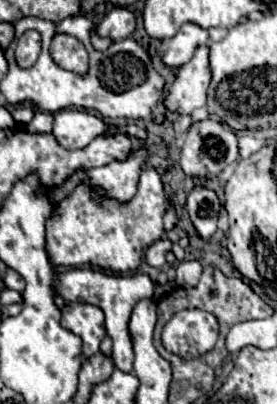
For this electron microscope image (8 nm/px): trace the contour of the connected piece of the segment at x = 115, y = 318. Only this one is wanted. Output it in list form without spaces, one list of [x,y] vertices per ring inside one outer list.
[[[68,269],[66,273],[60,275],[56,291],[60,295],[66,295],[66,299],[70,299],[70,301],[90,303],[90,305],[96,305],[104,311],[106,333],[112,339],[114,365],[120,371],[130,373],[132,371],[132,361],[134,361],[134,349],[132,349],[132,339],[130,339],[130,331],[128,331],[128,321],[130,321],[130,313],[136,307],[136,303],[146,299],[146,297],[152,297],[152,293],[154,293],[152,279],[144,273],[106,275],[106,273],[100,273],[100,271],[94,271],[94,269]]]

